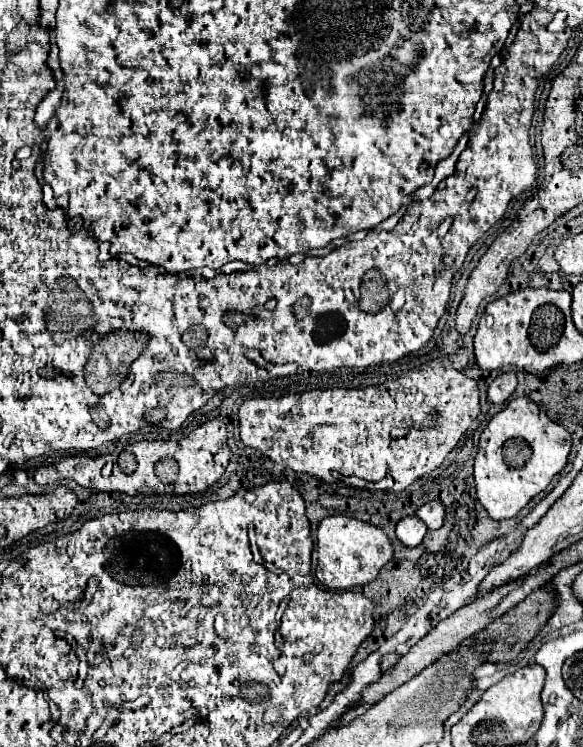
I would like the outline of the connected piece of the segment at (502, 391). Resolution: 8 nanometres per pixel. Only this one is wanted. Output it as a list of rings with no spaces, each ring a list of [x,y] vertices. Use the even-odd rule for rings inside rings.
[[[502,372],[494,378],[494,382],[490,384],[488,388],[488,400],[492,404],[502,404],[506,402],[506,398],[514,392],[518,380],[516,380],[516,374],[514,372]]]

